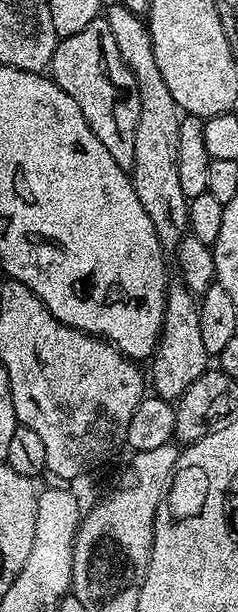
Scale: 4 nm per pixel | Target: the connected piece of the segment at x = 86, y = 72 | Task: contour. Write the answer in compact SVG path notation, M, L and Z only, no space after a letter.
M97 17L73 35L63 36L57 42L52 62L50 77L63 91L70 93L82 109L82 117L94 129L94 137L106 145L110 157L118 161L123 171L131 172L134 165L134 133L138 133L138 85L134 73L130 71L122 53L118 51L118 41L110 29L107 18Z

